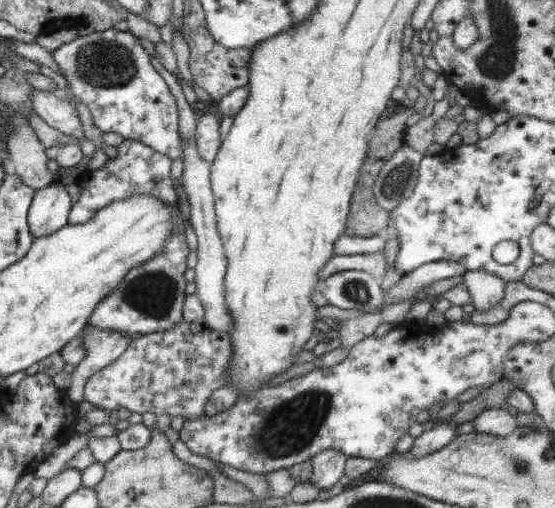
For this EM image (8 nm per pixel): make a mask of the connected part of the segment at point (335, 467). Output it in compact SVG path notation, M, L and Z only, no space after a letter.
M324 450L310 460L312 474L310 483L316 490L328 490L343 475L345 462L342 453L335 450Z

